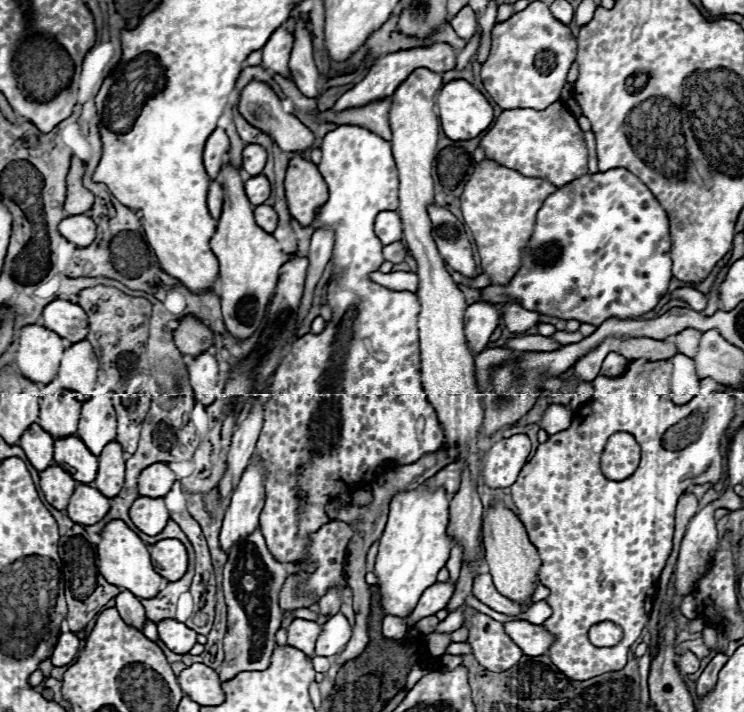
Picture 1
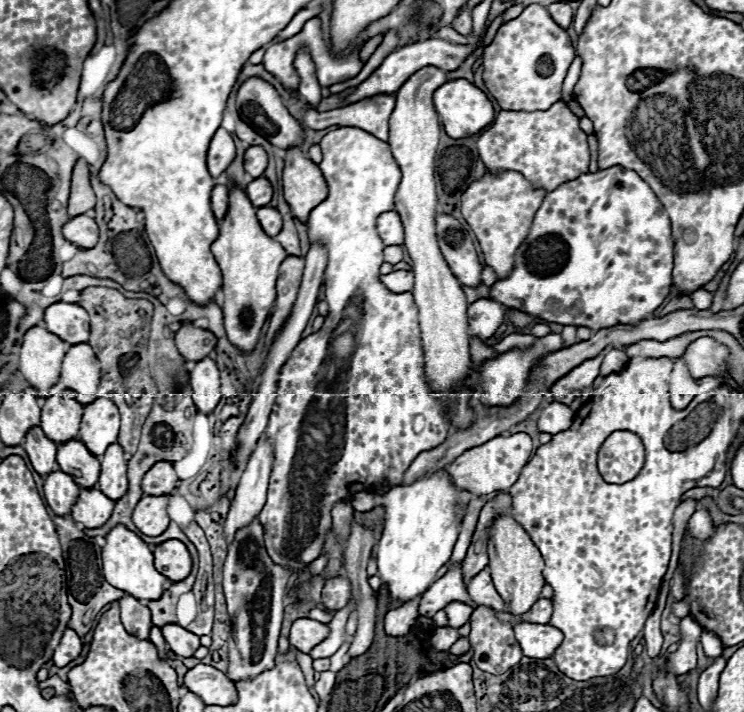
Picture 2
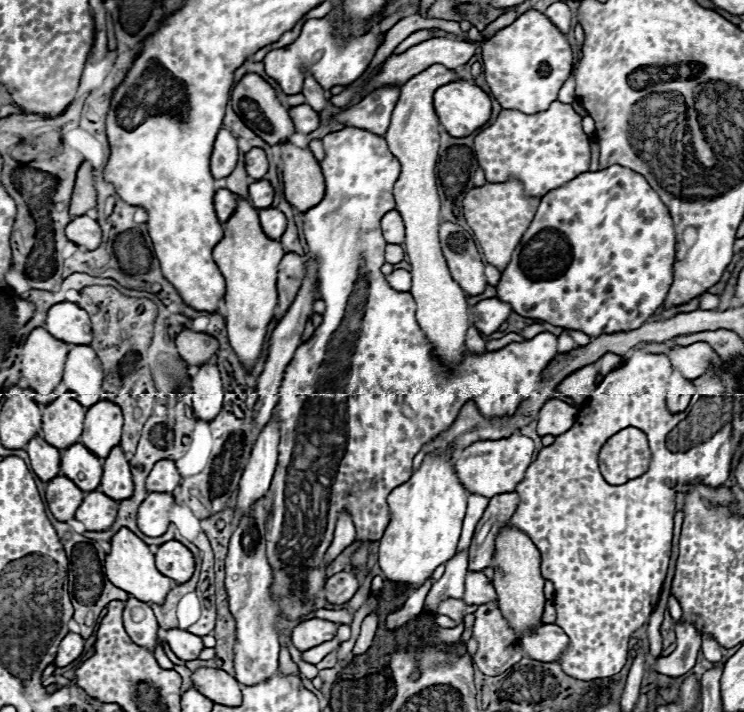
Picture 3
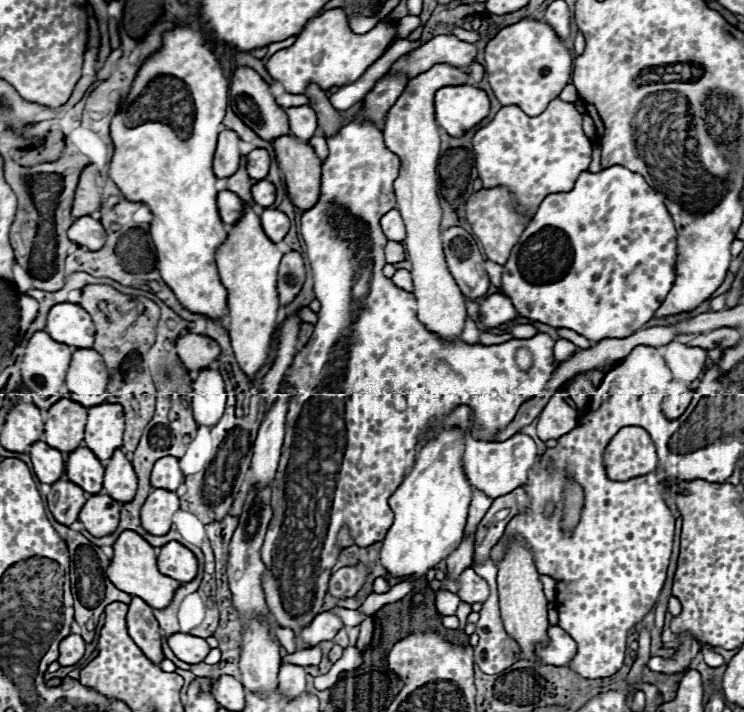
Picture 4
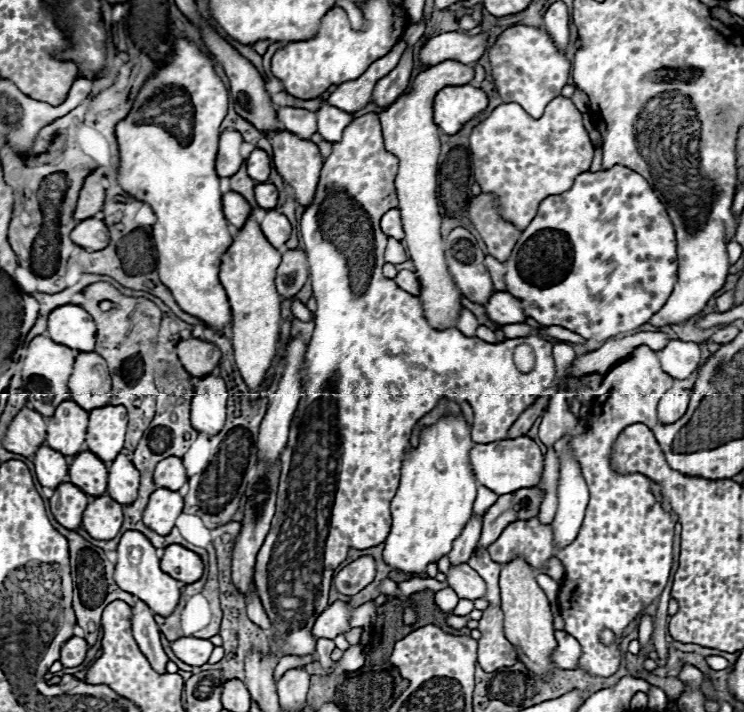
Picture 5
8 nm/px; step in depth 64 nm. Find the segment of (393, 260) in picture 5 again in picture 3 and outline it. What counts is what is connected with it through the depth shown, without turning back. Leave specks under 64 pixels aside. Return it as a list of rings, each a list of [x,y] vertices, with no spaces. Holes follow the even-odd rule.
[[[388,244],[388,246],[386,246],[386,262],[396,264],[396,262],[400,262],[400,260],[404,260],[404,250],[402,250],[402,246],[400,246],[400,244]]]

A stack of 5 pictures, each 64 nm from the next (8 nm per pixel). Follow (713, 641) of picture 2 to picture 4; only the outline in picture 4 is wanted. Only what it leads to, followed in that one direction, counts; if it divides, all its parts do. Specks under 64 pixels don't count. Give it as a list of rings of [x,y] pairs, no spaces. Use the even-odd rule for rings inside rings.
[[[704,646],[704,648],[702,648],[702,654],[704,654],[704,662],[706,662],[708,666],[712,666],[712,668],[720,668],[720,666],[724,666],[724,664],[726,664],[726,662],[724,662],[724,658],[722,658],[720,654],[712,652],[712,648],[710,648],[710,646]]]

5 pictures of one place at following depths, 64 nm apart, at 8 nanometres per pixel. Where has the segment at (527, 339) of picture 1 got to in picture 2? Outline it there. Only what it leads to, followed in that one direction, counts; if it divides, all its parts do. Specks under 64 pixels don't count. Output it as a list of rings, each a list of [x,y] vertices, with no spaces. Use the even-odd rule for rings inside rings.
[[[510,334],[506,338],[502,338],[498,344],[492,346],[492,350],[496,352],[506,352],[510,348],[528,348],[536,338],[530,334]]]

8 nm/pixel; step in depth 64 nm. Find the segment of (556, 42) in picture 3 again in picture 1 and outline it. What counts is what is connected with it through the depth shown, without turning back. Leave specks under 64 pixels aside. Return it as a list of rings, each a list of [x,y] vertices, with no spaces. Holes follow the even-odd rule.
[[[532,2],[526,10],[510,16],[506,22],[496,24],[492,30],[492,46],[490,46],[490,54],[486,58],[486,62],[482,64],[482,82],[484,88],[488,90],[488,94],[494,98],[494,102],[502,108],[502,110],[512,110],[512,108],[534,108],[534,110],[544,110],[550,104],[560,100],[560,92],[566,84],[566,74],[572,66],[572,62],[576,60],[576,40],[570,32],[568,26],[564,26],[562,22],[558,22],[548,6],[544,2]],[[540,52],[552,52],[556,66],[552,68],[550,74],[540,74],[536,70],[536,56]]]

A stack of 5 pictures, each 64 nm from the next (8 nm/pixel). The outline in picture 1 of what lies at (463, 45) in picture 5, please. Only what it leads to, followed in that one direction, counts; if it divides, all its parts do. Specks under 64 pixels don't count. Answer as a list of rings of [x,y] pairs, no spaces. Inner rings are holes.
[[[434,42],[430,46],[418,46],[418,48],[408,48],[408,50],[398,50],[392,54],[386,54],[382,58],[378,58],[378,62],[370,68],[370,72],[366,74],[366,78],[362,82],[358,82],[352,90],[348,90],[346,94],[342,94],[338,98],[338,102],[334,104],[332,110],[340,112],[346,108],[356,108],[360,104],[370,104],[372,100],[380,100],[384,96],[392,96],[392,92],[396,92],[396,88],[416,70],[416,68],[428,68],[434,72],[448,72],[456,68],[456,56],[458,50],[454,50],[450,44],[446,42]]]

